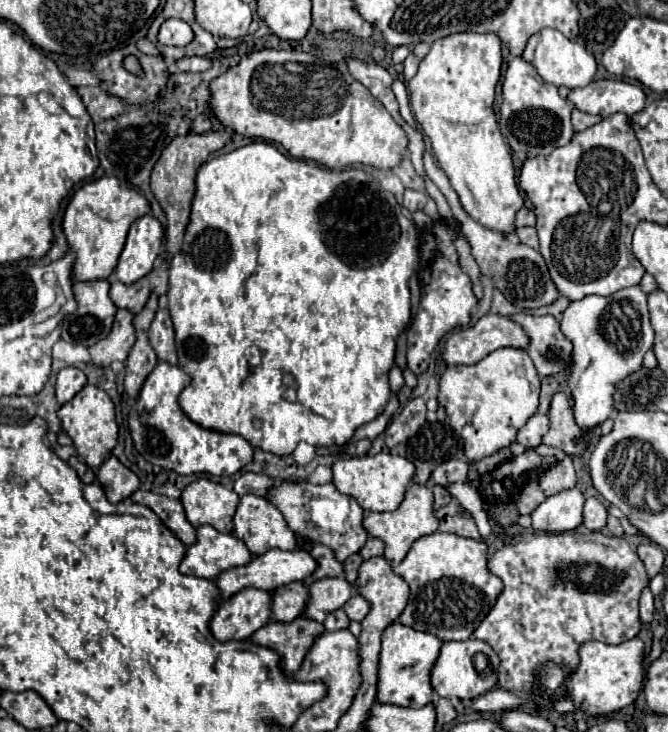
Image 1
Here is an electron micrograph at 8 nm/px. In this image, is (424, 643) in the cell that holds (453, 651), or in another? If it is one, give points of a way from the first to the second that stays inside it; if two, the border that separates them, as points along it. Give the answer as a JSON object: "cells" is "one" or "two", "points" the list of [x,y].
{"cells":"two","points":[[436,696],[432,685],[431,672],[433,671],[433,668],[435,667],[437,660],[439,659],[439,654],[441,648],[443,647],[444,641]]}

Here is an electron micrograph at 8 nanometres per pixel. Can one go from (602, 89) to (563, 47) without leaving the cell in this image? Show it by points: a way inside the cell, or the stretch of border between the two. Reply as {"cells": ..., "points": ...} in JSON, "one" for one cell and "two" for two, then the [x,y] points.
{"cells":"two","points":[[571,89],[587,86],[587,84],[590,84],[597,77]]}

